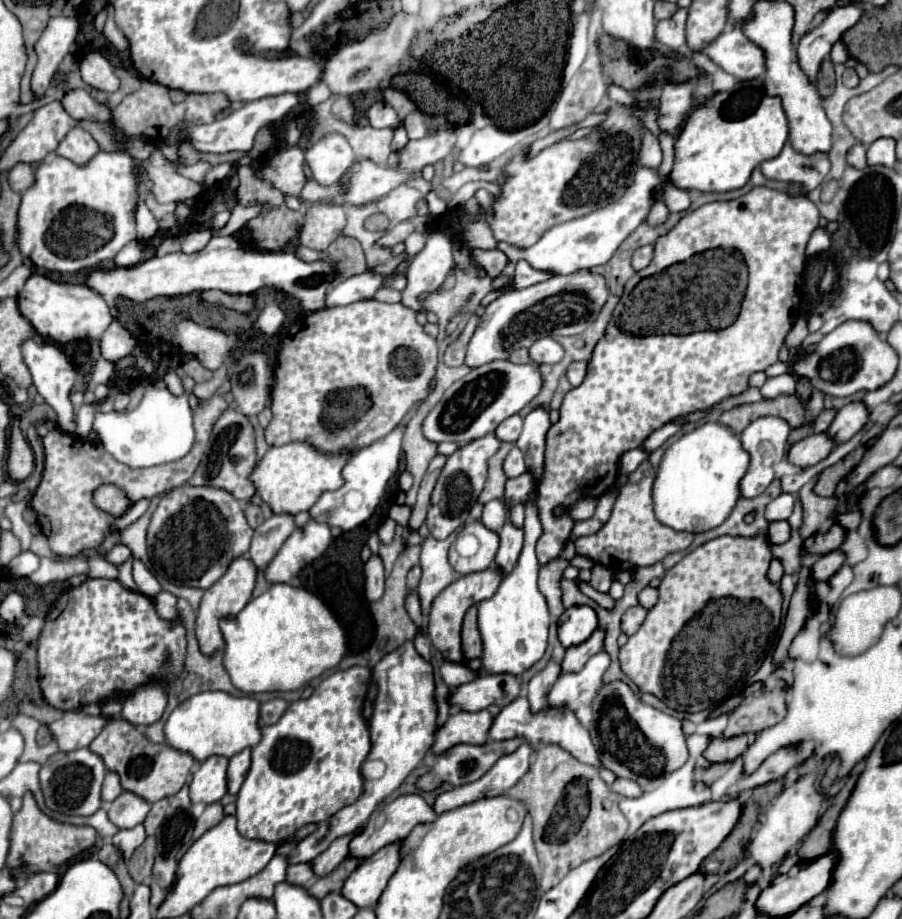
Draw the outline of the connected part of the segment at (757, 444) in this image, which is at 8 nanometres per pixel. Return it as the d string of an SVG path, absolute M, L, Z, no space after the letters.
M772 415L758 417L756 421L752 421L752 423L742 431L744 449L748 449L748 453L750 453L750 467L748 467L746 475L744 475L744 481L740 483L742 497L760 495L760 493L764 493L764 489L772 483L776 465L784 459L786 441L788 441L790 431L792 431L792 429L790 429L790 425L788 425L786 419L782 419L782 417L772 417Z

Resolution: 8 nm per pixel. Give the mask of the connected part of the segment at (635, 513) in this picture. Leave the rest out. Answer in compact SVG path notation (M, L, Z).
M646 459L640 463L640 467L628 475L628 481L620 487L612 487L612 491L618 491L612 515L608 523L594 535L580 537L574 541L576 553L590 557L594 563L604 565L610 571L628 571L634 567L648 567L654 565L656 561L662 561L666 555L684 551L690 547L694 535L692 533L680 533L674 529L668 529L666 525L660 525L654 517L652 509L652 485L654 485L656 471Z

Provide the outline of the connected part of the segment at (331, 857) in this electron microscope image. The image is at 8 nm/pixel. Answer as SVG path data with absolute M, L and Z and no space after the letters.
M358 827L354 833L344 835L344 837L338 837L324 853L320 853L320 855L312 861L312 867L314 867L316 877L324 877L324 875L328 875L332 869L336 869L336 867L350 855L350 849L348 849L350 841L352 841L356 835L360 835L362 831L364 831L364 827Z

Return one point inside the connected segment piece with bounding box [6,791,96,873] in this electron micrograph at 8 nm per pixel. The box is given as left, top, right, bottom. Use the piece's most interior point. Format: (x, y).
(43, 844)

